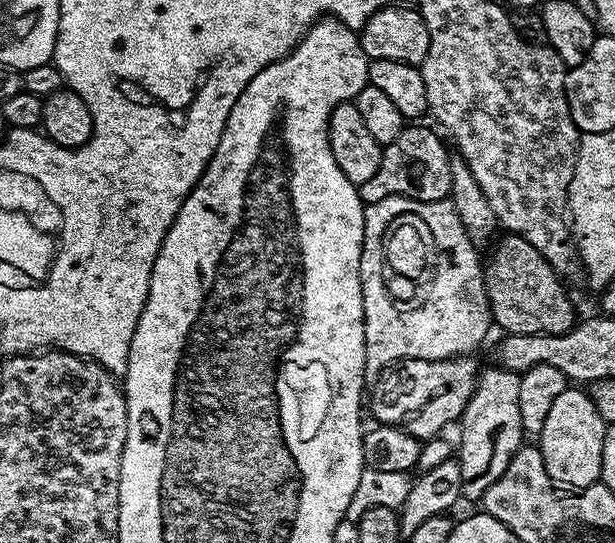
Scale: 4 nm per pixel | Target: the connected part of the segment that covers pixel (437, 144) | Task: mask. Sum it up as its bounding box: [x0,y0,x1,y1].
[358,125,453,205]

